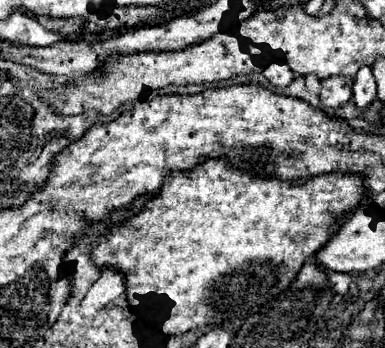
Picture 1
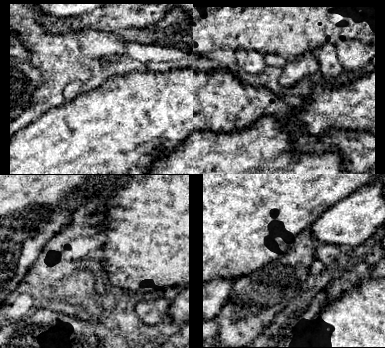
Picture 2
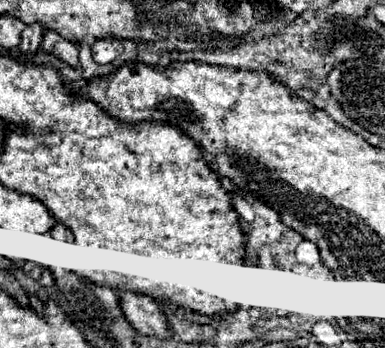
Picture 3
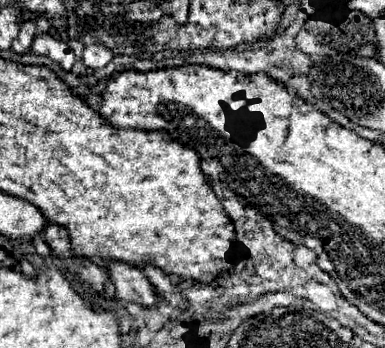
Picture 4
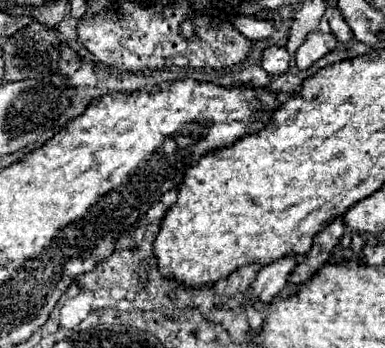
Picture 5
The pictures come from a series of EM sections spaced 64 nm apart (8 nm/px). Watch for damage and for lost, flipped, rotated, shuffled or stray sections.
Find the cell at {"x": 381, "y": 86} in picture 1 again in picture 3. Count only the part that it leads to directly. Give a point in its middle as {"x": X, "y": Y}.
{"x": 5, "y": 29}

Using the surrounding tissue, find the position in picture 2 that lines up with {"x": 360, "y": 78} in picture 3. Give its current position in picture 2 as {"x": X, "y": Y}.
{"x": 15, "y": 75}

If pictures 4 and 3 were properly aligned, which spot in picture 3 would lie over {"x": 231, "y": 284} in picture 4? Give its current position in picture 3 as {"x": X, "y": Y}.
{"x": 229, "y": 312}

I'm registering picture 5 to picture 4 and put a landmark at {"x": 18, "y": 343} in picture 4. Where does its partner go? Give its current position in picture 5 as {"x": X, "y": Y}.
{"x": 375, "y": 343}

